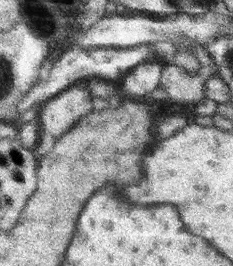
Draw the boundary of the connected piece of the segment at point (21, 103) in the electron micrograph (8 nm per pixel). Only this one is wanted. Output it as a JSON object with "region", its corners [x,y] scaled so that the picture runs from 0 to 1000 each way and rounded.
{"region":[[[622,169],[562,180],[451,177],[373,188],[296,177],[296,184],[270,192],[245,222],[223,226],[223,248],[219,259],[206,263],[210,278],[202,293],[185,289],[159,301],[159,308],[142,308],[142,323],[124,323],[124,338],[107,338],[107,353],[90,353],[90,368],[73,376],[73,421],[103,421],[155,387],[180,387],[206,372],[223,372],[240,350],[326,312],[330,297],[408,286],[459,308],[476,308],[489,297],[528,289],[562,256],[622,237],[631,226],[682,226],[682,233],[712,241],[695,214],[678,214]]]}

